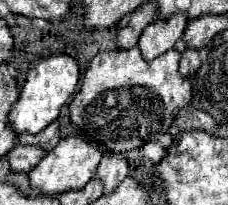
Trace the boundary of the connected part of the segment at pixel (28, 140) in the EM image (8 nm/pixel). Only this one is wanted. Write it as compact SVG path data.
M52 122L48 128L44 128L38 134L20 134L18 140L20 140L20 144L40 146L40 148L44 148L44 150L50 152L60 142L60 124L58 122Z

